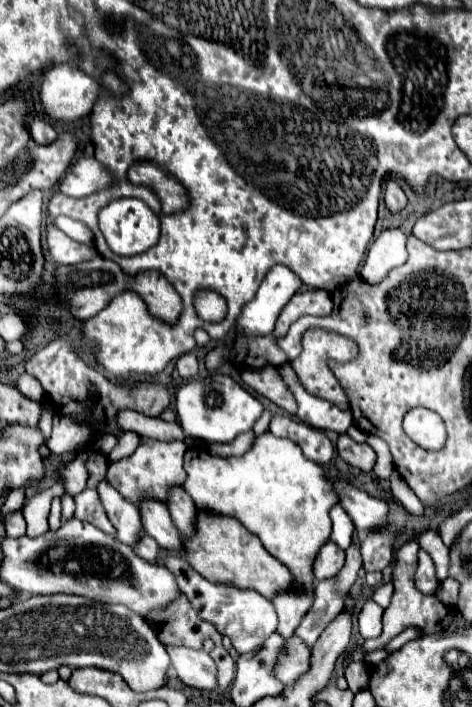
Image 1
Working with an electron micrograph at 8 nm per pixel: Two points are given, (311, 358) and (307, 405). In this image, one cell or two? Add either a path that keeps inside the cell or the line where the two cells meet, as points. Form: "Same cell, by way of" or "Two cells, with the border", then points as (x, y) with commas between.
Two cells, with the border (289, 362), (294, 367), (298, 380), (311, 395), (322, 397), (324, 400), (335, 404), (338, 408), (349, 411)

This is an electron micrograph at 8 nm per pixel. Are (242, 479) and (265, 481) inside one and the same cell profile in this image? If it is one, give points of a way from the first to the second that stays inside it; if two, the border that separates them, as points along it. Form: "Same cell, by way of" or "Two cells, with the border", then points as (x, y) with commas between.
Same cell, by way of (253, 479)

